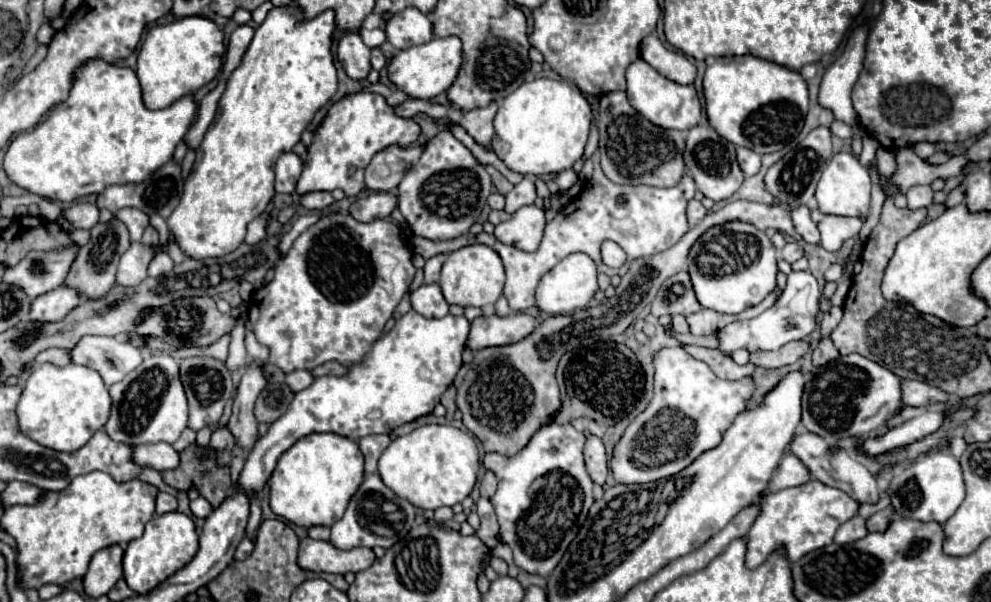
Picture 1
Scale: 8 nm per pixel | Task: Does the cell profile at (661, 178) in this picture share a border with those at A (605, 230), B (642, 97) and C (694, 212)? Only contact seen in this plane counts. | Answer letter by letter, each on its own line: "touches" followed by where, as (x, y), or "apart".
A: touches (633, 184)
B: touches (647, 118)
C: apart

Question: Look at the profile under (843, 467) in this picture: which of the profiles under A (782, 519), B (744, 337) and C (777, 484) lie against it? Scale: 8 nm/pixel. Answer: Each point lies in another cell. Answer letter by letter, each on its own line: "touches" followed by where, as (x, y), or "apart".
A: touches (837, 489)
B: apart
C: touches (802, 462)

